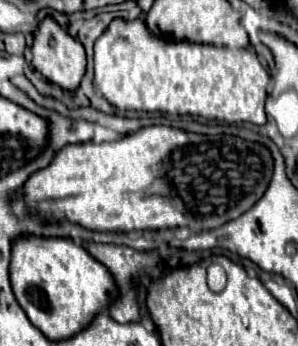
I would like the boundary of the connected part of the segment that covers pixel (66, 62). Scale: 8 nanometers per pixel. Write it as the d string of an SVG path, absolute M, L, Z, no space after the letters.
M45 17L43 23L39 25L31 51L33 51L31 63L37 71L43 73L43 77L47 77L51 83L67 91L75 91L79 87L81 77L85 75L85 47L81 45L79 39L71 37L67 29L63 29L53 17Z

